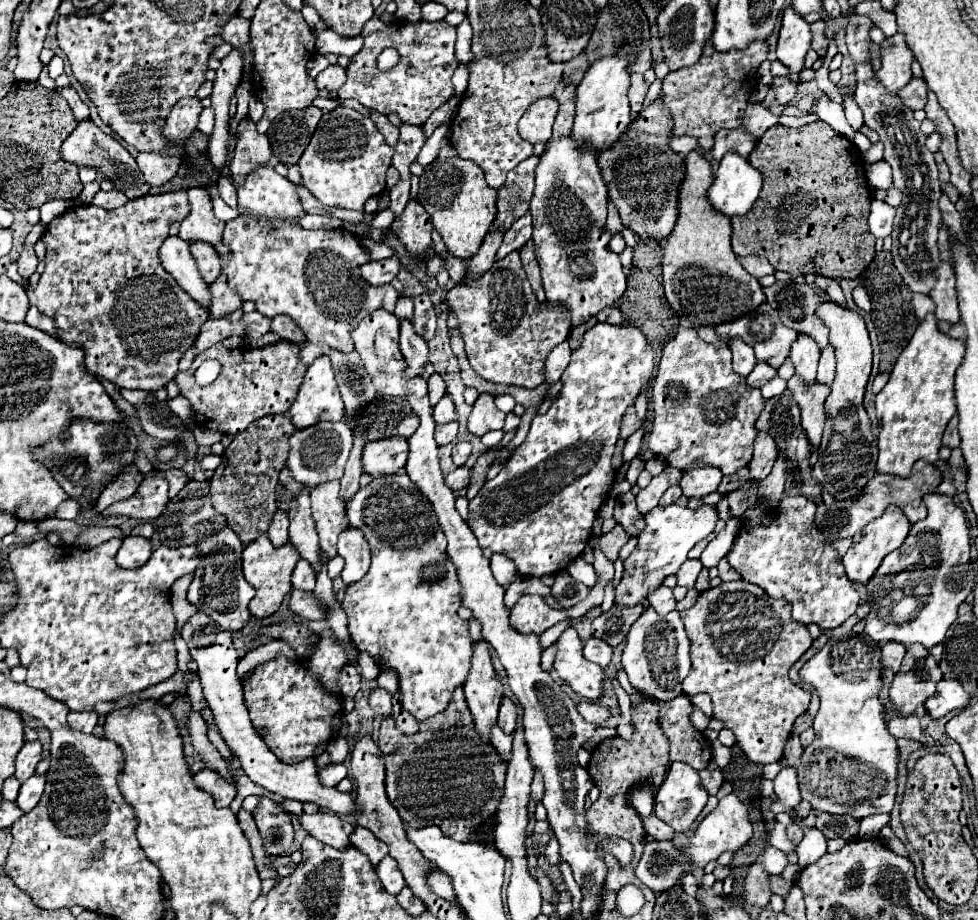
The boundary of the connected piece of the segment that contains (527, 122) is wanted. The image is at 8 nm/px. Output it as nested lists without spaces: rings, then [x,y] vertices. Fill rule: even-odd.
[[[551,96],[535,100],[519,120],[519,134],[531,144],[547,142],[551,138],[557,108],[559,104]]]

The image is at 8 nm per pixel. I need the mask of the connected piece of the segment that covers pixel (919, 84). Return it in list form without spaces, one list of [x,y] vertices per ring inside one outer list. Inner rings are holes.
[[[911,78],[911,82],[901,90],[899,98],[909,110],[921,110],[927,100],[927,84],[921,78]]]

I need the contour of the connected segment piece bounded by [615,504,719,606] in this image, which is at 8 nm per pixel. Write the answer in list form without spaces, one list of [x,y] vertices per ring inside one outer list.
[[[679,504],[657,506],[651,512],[647,512],[643,518],[645,518],[645,528],[641,530],[639,544],[633,550],[633,554],[623,562],[625,564],[623,580],[615,592],[615,604],[621,606],[641,604],[647,592],[655,590],[665,576],[677,574],[679,566],[687,560],[687,552],[697,542],[707,538],[715,530],[715,524],[719,520],[717,508],[709,504],[701,504],[697,510],[681,508]]]

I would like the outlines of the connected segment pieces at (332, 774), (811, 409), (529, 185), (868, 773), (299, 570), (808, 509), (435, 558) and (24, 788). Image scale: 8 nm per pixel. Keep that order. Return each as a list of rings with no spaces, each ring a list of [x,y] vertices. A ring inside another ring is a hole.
[[[327,764],[319,768],[317,776],[321,786],[337,786],[347,776],[347,768],[343,764]]]
[[[793,376],[787,380],[787,390],[791,390],[791,394],[795,396],[799,408],[801,408],[801,426],[809,438],[811,444],[811,452],[819,448],[821,442],[821,430],[823,430],[823,422],[825,422],[825,410],[823,410],[823,402],[829,396],[829,388],[823,384],[803,384],[803,380],[799,376]]]
[[[531,156],[517,164],[507,174],[505,184],[497,190],[497,216],[493,220],[491,230],[509,230],[517,218],[529,212],[529,202],[533,196],[533,178],[535,168],[539,164],[539,156]]]
[[[861,636],[859,642],[855,640],[857,638],[853,638],[853,644],[847,644],[847,640],[831,638],[799,670],[801,682],[807,682],[817,690],[821,698],[821,712],[813,720],[815,740],[811,742],[811,746],[805,748],[797,774],[801,798],[807,800],[813,806],[813,810],[829,814],[849,814],[855,820],[859,820],[875,812],[891,812],[893,808],[897,794],[897,742],[895,736],[891,736],[885,728],[885,712],[877,698],[881,686],[879,650],[867,636]]]
[[[299,560],[297,562],[297,566],[293,570],[293,576],[291,576],[291,582],[293,582],[293,588],[297,588],[297,590],[305,590],[305,592],[313,590],[315,570],[309,568],[307,560]]]
[[[785,496],[777,510],[781,512],[779,518],[769,526],[743,526],[735,538],[733,548],[727,554],[729,564],[741,574],[743,580],[749,580],[751,584],[761,586],[771,598],[783,598],[793,606],[793,620],[801,624],[815,622],[821,626],[821,630],[835,628],[843,624],[857,608],[859,594],[849,586],[849,578],[845,576],[843,564],[837,560],[837,552],[833,546],[825,544],[823,534],[817,530],[813,516],[815,516],[815,502],[805,496]],[[745,544],[753,544],[745,558]]]
[[[391,474],[391,476],[375,476],[365,488],[361,488],[349,502],[349,522],[351,526],[355,528],[361,528],[361,532],[365,534],[369,546],[371,546],[371,568],[369,572],[361,578],[359,584],[349,584],[347,590],[345,590],[345,600],[341,602],[345,612],[347,612],[347,618],[349,618],[349,634],[355,642],[355,646],[361,650],[361,652],[367,652],[371,654],[371,658],[381,664],[379,668],[393,668],[399,676],[399,694],[401,694],[401,702],[403,702],[403,708],[415,716],[415,720],[423,722],[425,718],[431,718],[439,712],[443,712],[455,692],[457,686],[461,686],[469,674],[469,660],[471,660],[471,654],[473,654],[473,642],[469,638],[469,630],[467,630],[467,620],[461,620],[457,616],[457,610],[461,606],[461,598],[459,598],[459,580],[457,580],[457,572],[455,572],[455,566],[453,562],[447,558],[445,554],[445,546],[447,546],[447,540],[445,540],[445,534],[441,532],[439,528],[439,522],[437,522],[437,516],[433,512],[433,506],[429,504],[429,500],[425,500],[421,496],[421,492],[411,484],[409,476],[407,474]]]
[[[33,774],[29,780],[25,780],[21,784],[21,790],[19,790],[19,796],[17,796],[17,806],[23,812],[33,810],[35,804],[39,802],[43,790],[45,790],[45,774]]]

